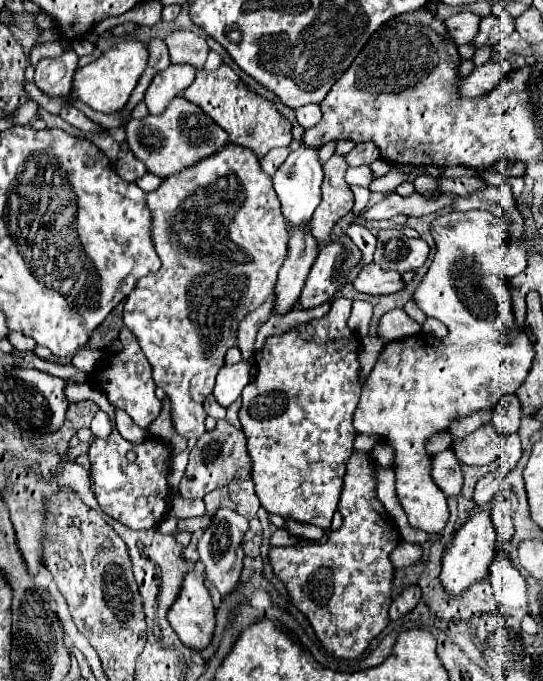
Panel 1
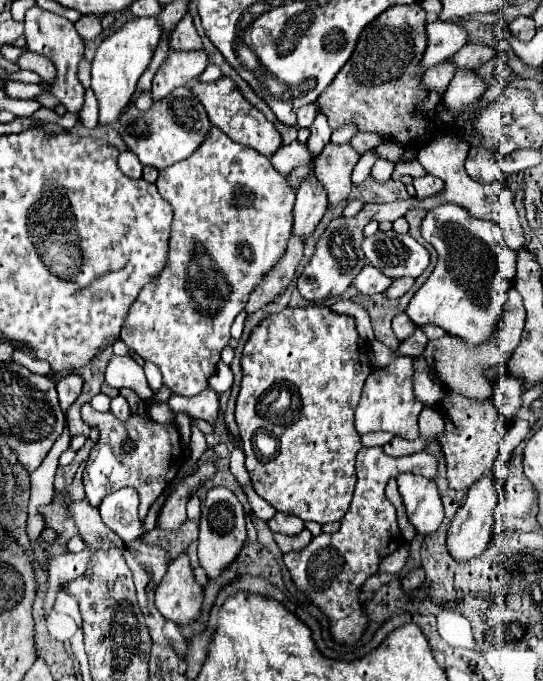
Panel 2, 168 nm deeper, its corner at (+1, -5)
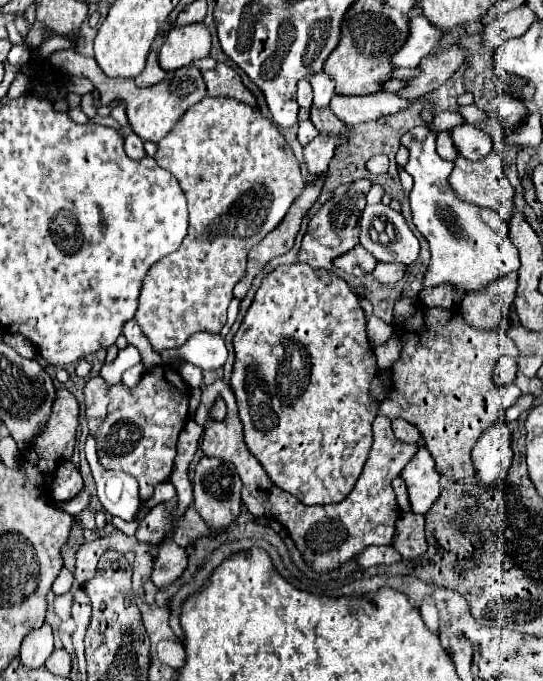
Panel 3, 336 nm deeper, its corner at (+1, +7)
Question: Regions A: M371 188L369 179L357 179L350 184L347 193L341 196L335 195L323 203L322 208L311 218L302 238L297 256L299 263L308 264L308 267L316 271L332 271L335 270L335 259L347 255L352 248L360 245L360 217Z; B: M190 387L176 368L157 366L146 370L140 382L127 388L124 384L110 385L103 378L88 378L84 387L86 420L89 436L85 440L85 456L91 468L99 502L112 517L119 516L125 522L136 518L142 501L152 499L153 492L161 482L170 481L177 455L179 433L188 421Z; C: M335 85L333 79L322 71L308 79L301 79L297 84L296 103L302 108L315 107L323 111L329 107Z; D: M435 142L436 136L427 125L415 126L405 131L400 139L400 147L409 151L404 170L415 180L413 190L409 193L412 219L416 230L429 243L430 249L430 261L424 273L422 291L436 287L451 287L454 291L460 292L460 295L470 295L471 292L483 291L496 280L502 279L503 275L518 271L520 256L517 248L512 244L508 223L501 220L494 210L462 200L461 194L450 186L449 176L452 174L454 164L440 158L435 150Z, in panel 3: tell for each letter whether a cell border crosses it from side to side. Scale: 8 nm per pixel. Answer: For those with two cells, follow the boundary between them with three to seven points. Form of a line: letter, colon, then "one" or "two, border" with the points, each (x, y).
A: one
B: two, border (90, 432), (95, 441), (97, 460), (106, 468), (130, 473), (137, 480), (142, 500)
C: two, border (308, 78), (311, 86), (312, 106)
D: one

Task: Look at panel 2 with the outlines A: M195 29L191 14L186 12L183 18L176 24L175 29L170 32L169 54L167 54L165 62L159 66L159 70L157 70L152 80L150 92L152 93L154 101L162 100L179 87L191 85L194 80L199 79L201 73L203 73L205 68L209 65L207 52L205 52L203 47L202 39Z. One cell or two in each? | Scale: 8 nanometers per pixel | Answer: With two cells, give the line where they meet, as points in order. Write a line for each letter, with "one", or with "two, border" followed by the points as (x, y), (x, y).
A: two, border (203, 49), (186, 50), (170, 50)

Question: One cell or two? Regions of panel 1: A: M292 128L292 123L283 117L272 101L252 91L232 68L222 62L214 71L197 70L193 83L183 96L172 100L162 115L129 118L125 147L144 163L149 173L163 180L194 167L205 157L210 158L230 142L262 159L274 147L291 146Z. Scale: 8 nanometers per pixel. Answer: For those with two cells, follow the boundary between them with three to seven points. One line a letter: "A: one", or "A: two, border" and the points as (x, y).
A: two, border (182, 97), (196, 103), (226, 133), (230, 141)

